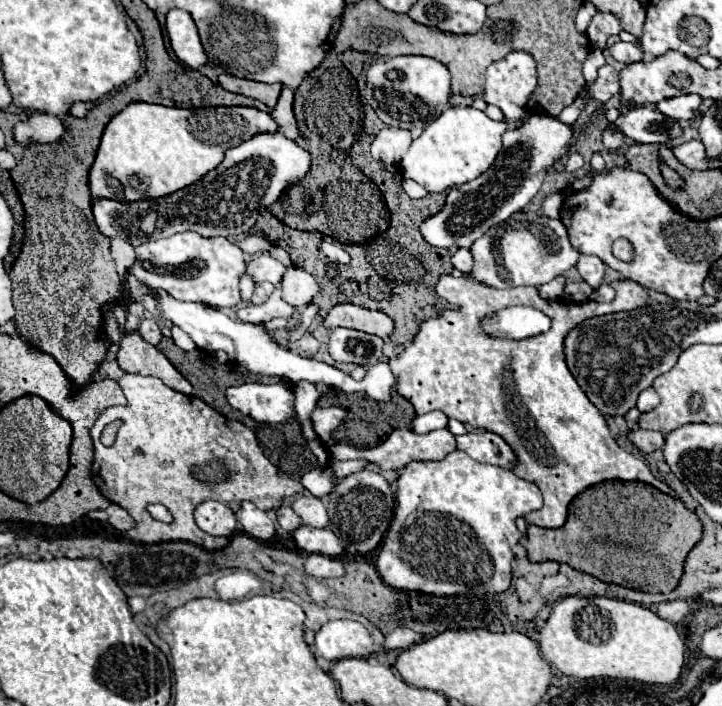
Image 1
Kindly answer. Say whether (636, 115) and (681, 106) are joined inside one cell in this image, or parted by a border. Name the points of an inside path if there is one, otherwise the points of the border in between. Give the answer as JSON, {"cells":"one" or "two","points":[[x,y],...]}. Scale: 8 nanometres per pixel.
{"cells":"two","points":[[655,105],[655,108],[657,108],[657,110],[659,110],[661,114],[664,114],[665,116],[675,119],[676,121],[681,123]]}

